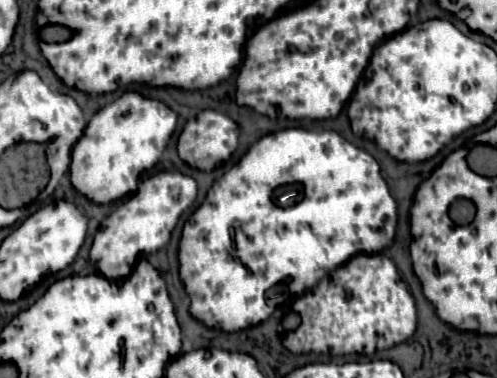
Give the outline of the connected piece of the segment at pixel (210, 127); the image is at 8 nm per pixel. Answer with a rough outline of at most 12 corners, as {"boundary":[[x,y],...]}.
{"boundary":[[203,110],[177,140],[187,166],[209,172],[237,148],[237,124]]}

